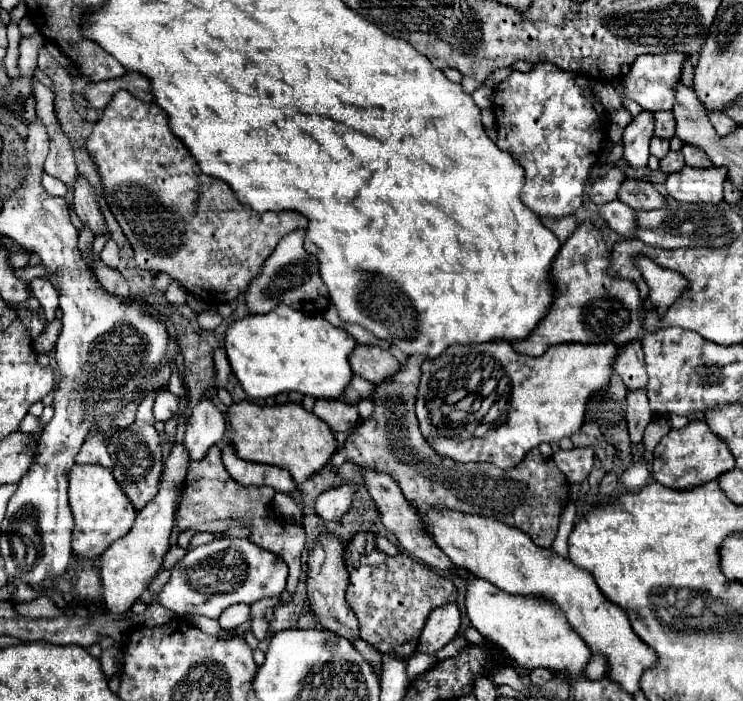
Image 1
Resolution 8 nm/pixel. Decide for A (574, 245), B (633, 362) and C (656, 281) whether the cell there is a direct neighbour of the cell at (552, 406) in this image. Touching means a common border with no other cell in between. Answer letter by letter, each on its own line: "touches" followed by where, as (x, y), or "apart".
A: touches (563, 342)
B: touches (616, 358)
C: apart

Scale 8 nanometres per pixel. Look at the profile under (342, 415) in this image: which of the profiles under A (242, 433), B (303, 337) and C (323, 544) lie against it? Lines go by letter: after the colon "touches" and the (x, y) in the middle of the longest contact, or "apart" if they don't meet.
A: touches (323, 421)
B: touches (327, 399)
C: apart

